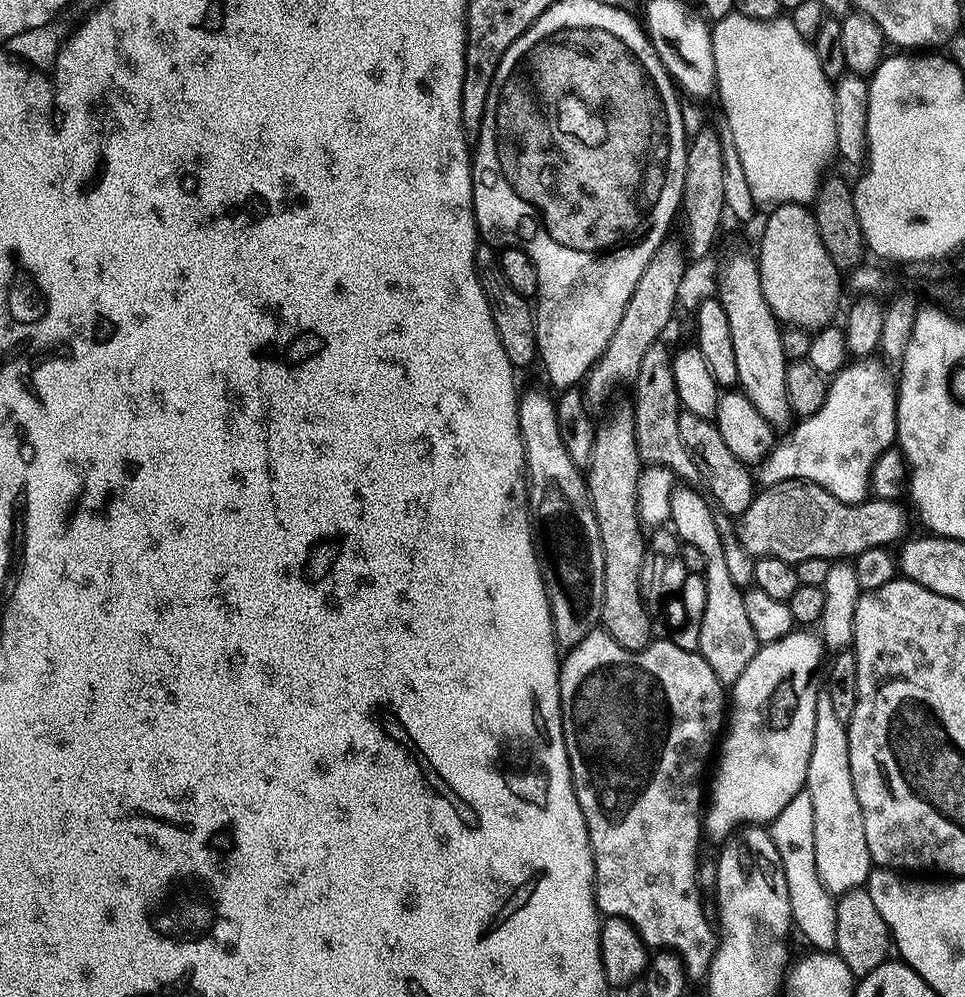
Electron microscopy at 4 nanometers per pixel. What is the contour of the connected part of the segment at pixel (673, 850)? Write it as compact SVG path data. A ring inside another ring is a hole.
M594 630L590 634L586 634L586 638L582 638L582 642L578 642L573 648L567 649L566 655L563 657L560 665L560 717L562 718L562 730L564 731L564 741L566 742L566 754L570 762L570 770L572 771L572 785L576 791L578 798L578 806L582 806L582 814L586 818L586 826L588 827L588 837L590 838L590 846L592 847L592 861L594 862L594 870L596 871L596 906L597 909L605 917L617 916L625 919L626 922L632 924L634 930L641 937L649 949L663 950L666 952L675 952L684 963L684 974L689 981L703 981L708 974L708 967L712 965L712 959L716 953L716 945L718 943L717 933L708 925L708 916L704 913L704 904L700 901L702 889L696 882L696 870L698 867L698 855L700 850L700 836L702 840L702 805L706 800L706 776L704 780L704 767L708 764L708 755L713 755L714 749L718 744L718 737L721 735L722 729L726 724L726 688L721 684L720 679L714 674L714 670L710 670L710 666L703 660L699 652L691 652L690 650L682 650L682 646L678 646L675 639L667 638L664 640L653 640L647 644L641 652L631 652L622 646L618 646L618 642L614 642L614 638L610 638L610 634L603 630Z

